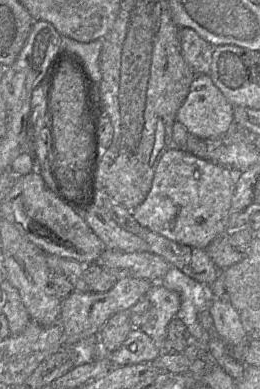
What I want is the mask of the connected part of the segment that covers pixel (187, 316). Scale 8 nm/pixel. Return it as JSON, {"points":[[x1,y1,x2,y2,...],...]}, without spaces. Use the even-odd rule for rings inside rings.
{"points":[[171,266,159,282,179,294,181,305,176,318,187,327,192,343,203,346,205,352,208,352,210,334,198,322,198,313,207,309,211,301,208,287,185,275,175,266]]}

